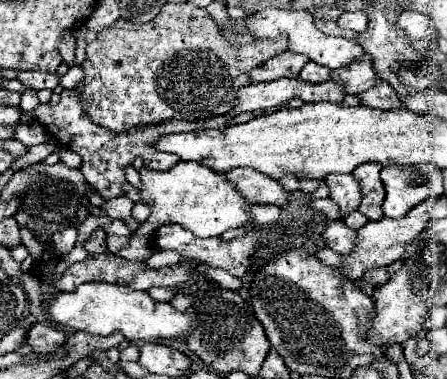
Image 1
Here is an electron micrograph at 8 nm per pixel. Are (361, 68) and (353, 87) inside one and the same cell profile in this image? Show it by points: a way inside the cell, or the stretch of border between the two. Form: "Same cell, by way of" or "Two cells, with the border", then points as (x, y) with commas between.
Same cell, by way of (357, 78)

